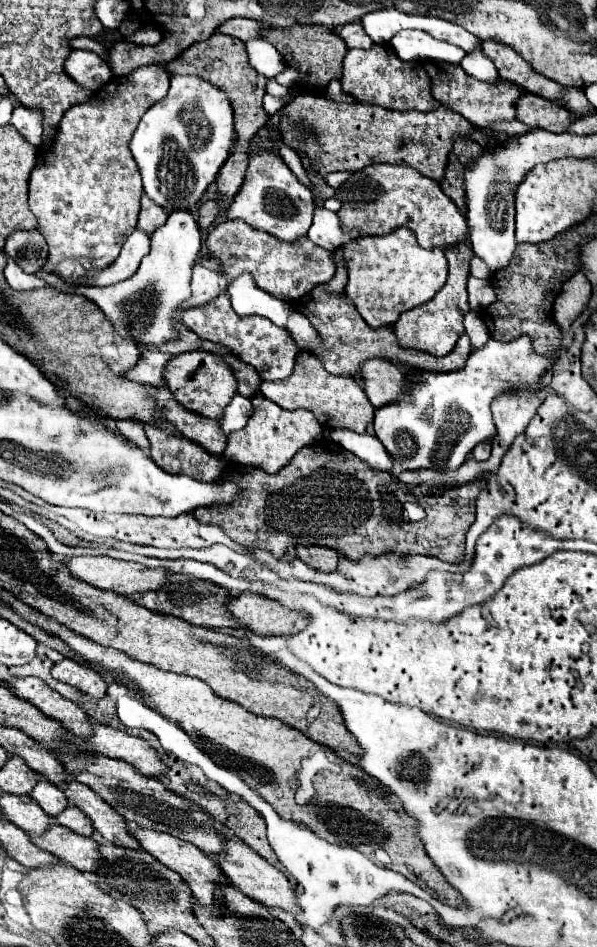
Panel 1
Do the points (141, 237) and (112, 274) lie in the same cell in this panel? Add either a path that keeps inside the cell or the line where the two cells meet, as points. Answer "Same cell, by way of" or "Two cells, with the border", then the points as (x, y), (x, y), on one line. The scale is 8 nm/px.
Same cell, by way of (129, 259)

